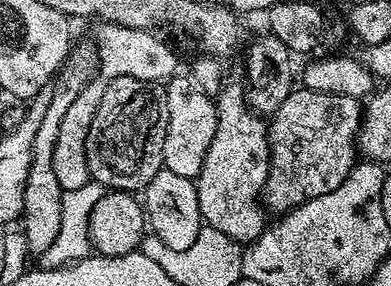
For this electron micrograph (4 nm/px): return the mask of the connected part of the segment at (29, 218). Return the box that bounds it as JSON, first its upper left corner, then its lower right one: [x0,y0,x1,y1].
[23,45,98,253]

